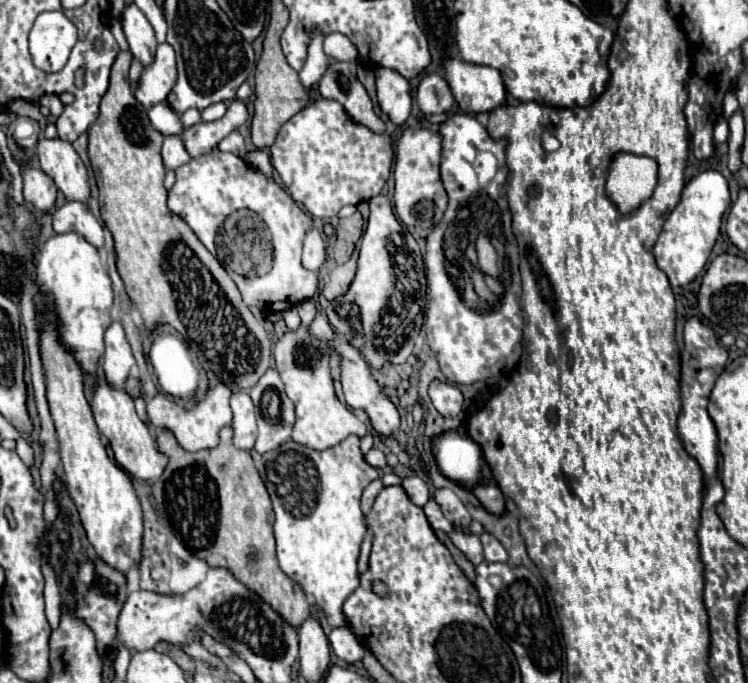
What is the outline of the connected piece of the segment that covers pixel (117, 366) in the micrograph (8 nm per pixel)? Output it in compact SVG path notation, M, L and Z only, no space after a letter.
M112 322L104 334L104 356L102 356L102 370L106 374L106 380L116 386L124 388L124 382L130 374L130 368L134 366L132 348L124 336L124 328L120 322Z

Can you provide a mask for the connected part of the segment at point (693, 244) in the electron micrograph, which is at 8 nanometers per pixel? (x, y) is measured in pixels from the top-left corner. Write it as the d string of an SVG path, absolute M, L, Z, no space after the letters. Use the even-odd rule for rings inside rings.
M706 170L684 186L682 200L668 214L662 232L652 248L658 268L668 276L672 286L686 286L702 272L720 234L722 216L728 210L728 206L730 206L728 184L726 178L716 170Z

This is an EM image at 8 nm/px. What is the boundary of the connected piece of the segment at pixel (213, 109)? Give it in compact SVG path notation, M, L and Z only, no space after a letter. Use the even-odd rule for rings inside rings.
M218 102L218 104L212 104L208 108L202 110L202 122L214 122L218 118L222 118L226 114L226 104L224 102Z

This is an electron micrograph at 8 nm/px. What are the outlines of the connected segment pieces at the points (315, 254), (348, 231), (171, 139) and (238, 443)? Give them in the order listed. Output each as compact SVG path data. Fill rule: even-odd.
M318 228L308 230L306 238L304 238L304 254L302 254L302 262L308 270L318 270L326 260L326 244L322 240L322 234Z
M360 212L352 214L350 218L338 220L336 226L336 244L334 244L334 258L338 262L346 262L354 250L354 244L358 242L362 234L362 216Z
M166 136L164 138L162 158L164 158L164 166L170 168L170 170L176 170L184 162L190 162L190 156L184 150L184 144L182 144L182 138L180 136Z
M234 392L230 398L232 408L232 430L234 430L234 446L240 450L250 450L256 440L256 416L252 400L246 392Z

